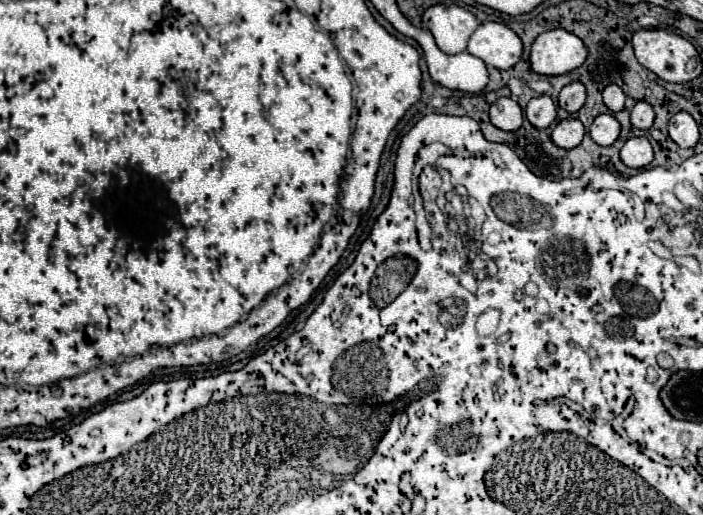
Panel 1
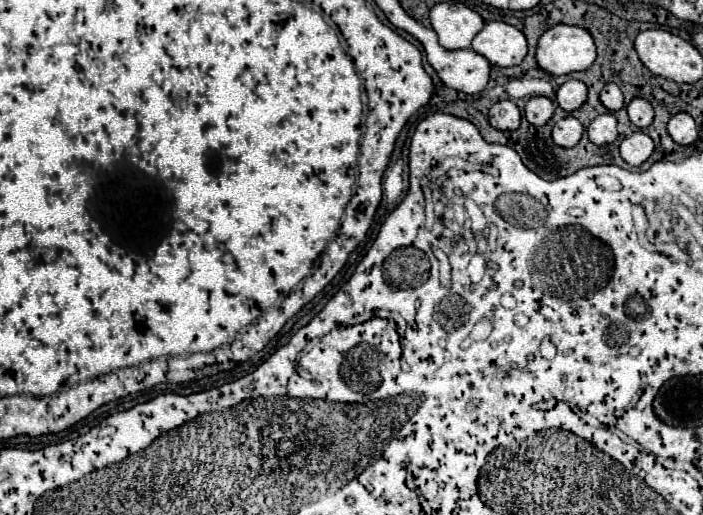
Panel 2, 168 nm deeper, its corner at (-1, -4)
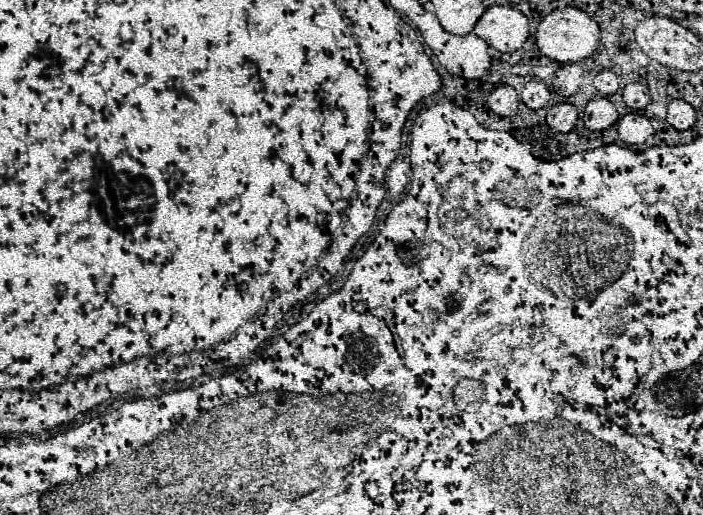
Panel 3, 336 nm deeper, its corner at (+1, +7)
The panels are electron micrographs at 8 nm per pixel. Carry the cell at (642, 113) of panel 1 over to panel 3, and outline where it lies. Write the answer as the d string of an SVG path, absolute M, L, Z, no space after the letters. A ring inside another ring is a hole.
M629 82L623 88L623 102L631 110L643 110L649 104L649 92L641 84Z

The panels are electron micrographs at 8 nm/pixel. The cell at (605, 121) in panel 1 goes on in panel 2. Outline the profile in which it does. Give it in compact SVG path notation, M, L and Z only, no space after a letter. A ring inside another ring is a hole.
M603 113L591 121L587 135L595 145L609 145L619 137L617 126L618 121L611 113Z

